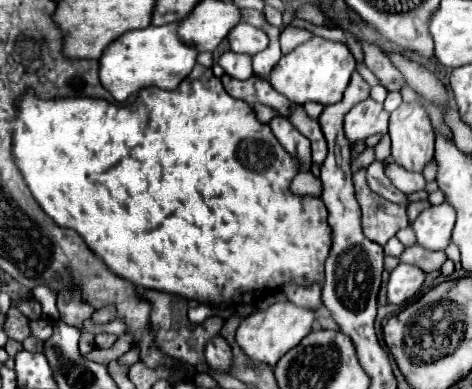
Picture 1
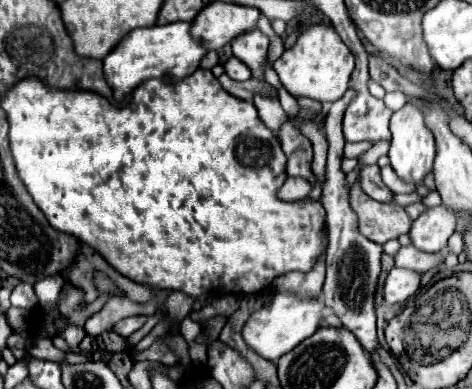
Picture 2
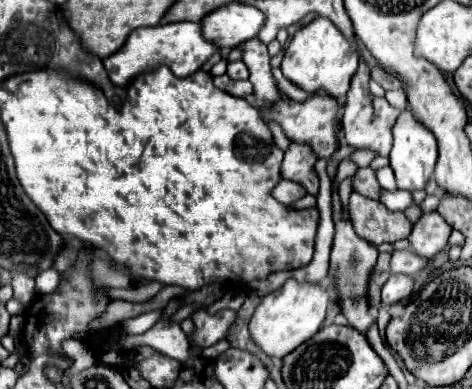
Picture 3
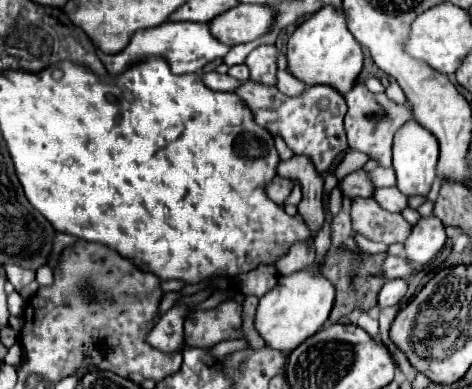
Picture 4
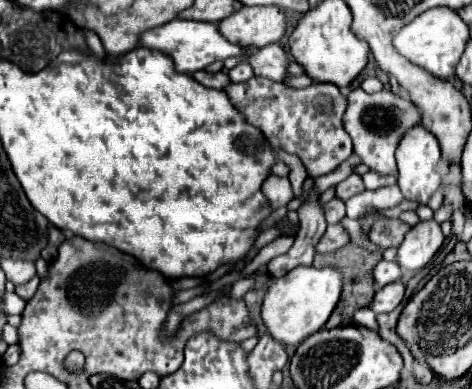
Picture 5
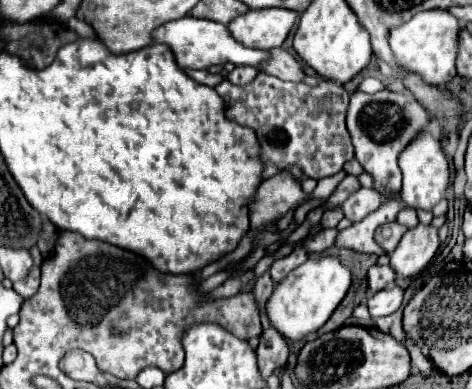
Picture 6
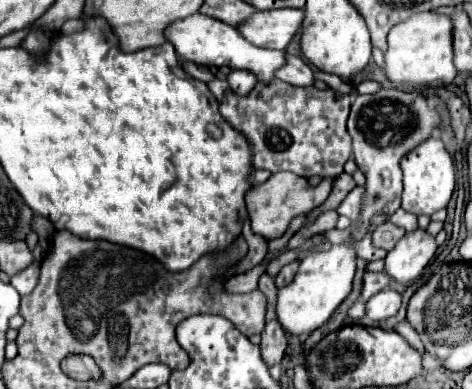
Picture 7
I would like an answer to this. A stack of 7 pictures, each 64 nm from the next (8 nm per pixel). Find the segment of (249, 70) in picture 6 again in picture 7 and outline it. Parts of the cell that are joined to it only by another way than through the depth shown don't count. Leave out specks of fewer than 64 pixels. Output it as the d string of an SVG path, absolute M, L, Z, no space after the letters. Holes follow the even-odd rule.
M232 70L228 74L228 82L236 94L244 96L252 90L252 86L256 86L256 76L248 70Z

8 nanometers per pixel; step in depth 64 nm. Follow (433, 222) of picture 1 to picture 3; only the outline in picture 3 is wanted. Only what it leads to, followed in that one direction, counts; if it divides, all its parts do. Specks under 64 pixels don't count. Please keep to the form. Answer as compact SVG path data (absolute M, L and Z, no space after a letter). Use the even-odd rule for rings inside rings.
M436 210L422 214L408 236L410 248L418 256L432 258L434 254L438 254L446 246L450 232L452 232L452 226Z

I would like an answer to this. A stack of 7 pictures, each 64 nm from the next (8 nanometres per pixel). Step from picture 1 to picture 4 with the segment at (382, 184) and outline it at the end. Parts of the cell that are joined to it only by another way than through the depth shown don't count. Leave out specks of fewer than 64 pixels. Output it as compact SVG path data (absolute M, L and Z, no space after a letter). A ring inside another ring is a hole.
M356 170L356 172L348 174L342 180L342 194L350 196L350 198L356 198L356 196L370 198L374 194L374 186L370 182L370 174L366 170Z

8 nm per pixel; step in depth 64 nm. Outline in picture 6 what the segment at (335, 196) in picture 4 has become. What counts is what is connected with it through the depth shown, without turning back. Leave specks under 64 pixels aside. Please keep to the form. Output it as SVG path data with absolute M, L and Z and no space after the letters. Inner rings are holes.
M338 206L338 208L326 208L320 224L322 224L324 228L336 228L336 224L338 224L342 218L344 218L344 212L342 212L340 206Z

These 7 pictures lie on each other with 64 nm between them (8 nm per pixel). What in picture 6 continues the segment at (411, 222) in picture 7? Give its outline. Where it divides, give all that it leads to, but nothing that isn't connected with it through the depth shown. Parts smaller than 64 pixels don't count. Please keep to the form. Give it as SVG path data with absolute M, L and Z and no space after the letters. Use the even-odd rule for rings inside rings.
M406 208L406 210L402 210L402 212L398 214L396 220L398 220L400 224L408 226L408 228L414 228L414 226L418 224L418 216L416 216L416 210L414 210L414 208Z

